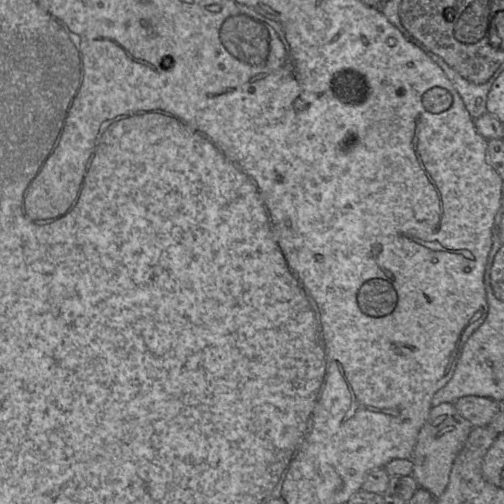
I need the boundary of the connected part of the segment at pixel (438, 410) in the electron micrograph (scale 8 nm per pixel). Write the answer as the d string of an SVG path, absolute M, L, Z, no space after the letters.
M441 403L432 407L421 428L411 457L412 475L419 487L429 491L435 499L446 490L453 463L464 447L472 428L472 424L457 411L453 403Z

